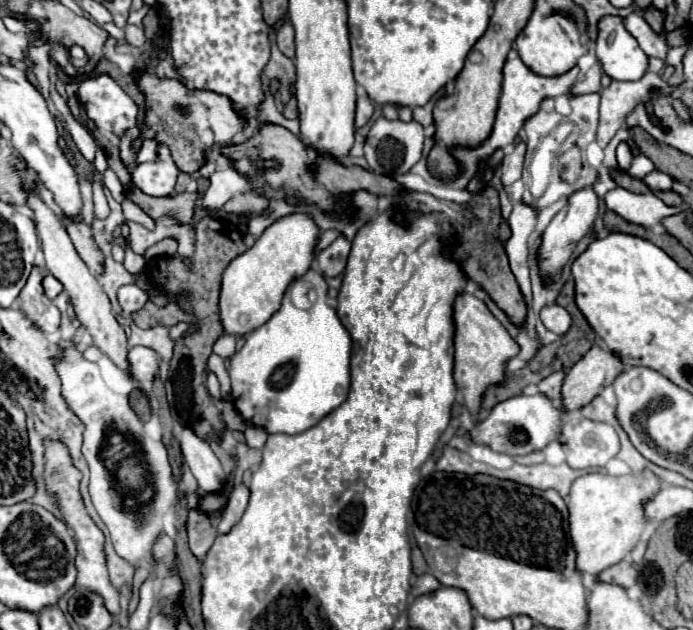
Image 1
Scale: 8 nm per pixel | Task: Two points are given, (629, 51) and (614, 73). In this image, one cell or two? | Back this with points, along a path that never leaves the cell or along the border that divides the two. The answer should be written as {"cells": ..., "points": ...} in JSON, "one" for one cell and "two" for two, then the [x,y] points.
{"cells":"one","points":[[619,55]]}

